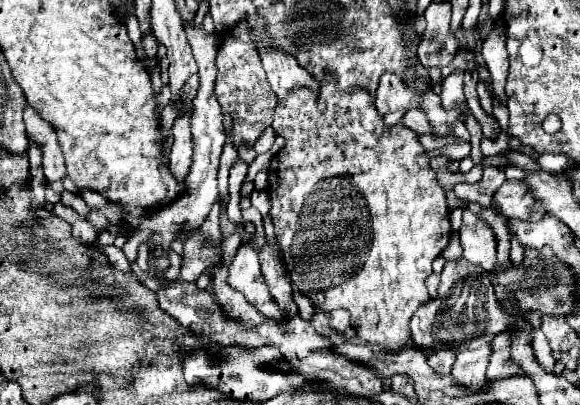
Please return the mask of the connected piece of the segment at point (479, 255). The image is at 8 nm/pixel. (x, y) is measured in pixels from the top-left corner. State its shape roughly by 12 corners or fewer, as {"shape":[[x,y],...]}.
{"shape":[[464,210],[458,236],[464,256],[494,270],[494,234]]}

